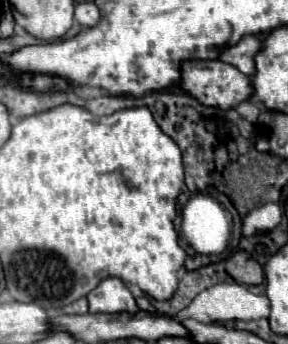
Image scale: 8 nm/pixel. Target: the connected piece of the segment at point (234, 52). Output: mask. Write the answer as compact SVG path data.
M247 35L237 45L227 47L219 55L219 59L229 63L229 65L233 65L233 67L237 67L245 75L253 75L253 57L259 51L259 45L261 45L261 41L257 37Z

